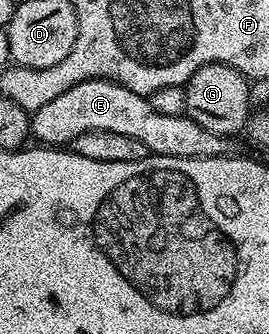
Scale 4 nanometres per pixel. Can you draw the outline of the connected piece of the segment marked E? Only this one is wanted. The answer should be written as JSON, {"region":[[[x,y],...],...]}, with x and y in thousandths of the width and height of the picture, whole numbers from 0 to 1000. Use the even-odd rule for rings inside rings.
{"region":[[[309,243],[260,272],[230,272],[204,296],[186,296],[171,320],[141,320],[115,341],[119,392],[115,407],[134,410],[152,437],[164,440],[253,440],[264,437],[290,404],[335,392],[424,392],[424,404],[468,404],[483,416],[513,416],[550,443],[554,461],[584,470],[829,470],[866,455],[862,434],[844,407],[799,398],[777,386],[751,383],[740,368],[695,344],[602,344],[602,332],[572,332],[561,299],[532,278],[502,278],[468,260],[454,260],[435,243]]]}

